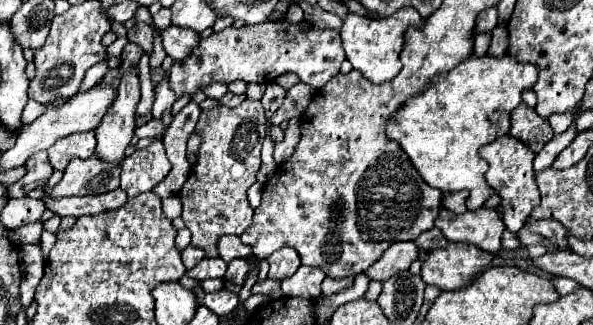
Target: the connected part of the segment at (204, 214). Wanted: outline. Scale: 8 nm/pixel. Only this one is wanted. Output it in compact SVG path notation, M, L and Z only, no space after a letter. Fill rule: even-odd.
M243 100L243 104L239 104L237 108L215 106L215 108L203 110L199 116L195 132L201 134L201 148L199 148L199 154L191 168L189 178L183 190L179 192L179 198L183 202L181 218L185 220L185 226L193 234L191 244L201 248L205 256L211 256L211 258L217 256L215 240L219 240L221 234L241 234L251 224L253 208L247 202L247 190L257 180L255 174L261 166L261 146L265 140L265 130L267 130L267 116L265 116L261 102L255 102L255 100Z

